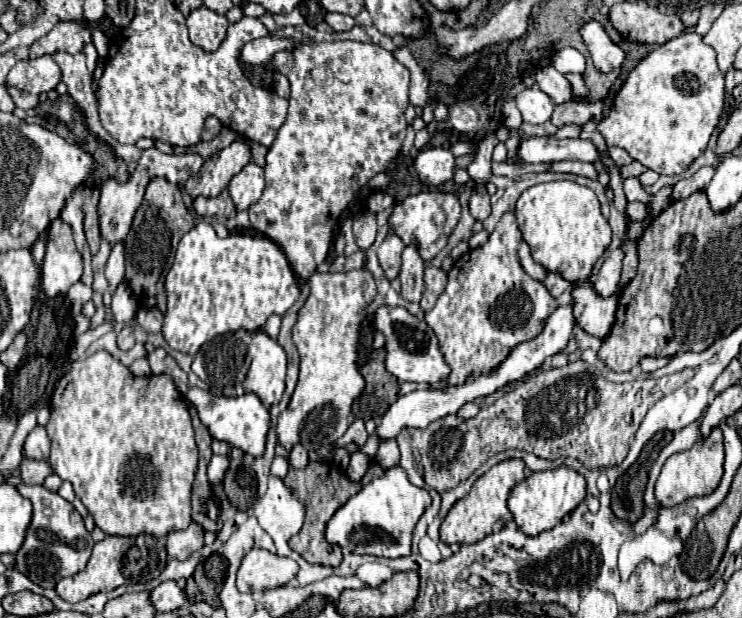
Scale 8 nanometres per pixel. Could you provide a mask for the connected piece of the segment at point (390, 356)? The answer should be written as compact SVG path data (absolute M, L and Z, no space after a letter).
M381 305L375 311L373 325L377 331L381 331L385 335L385 351L387 351L385 367L399 381L415 381L415 383L431 385L431 383L447 379L447 373L451 369L443 361L443 355L439 353L439 345L435 341L433 331L431 331L431 339L429 339L429 325L425 321L419 321L405 307Z

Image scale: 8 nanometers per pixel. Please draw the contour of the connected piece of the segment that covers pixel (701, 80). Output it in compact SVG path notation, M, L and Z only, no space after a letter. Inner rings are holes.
M685 31L683 35L667 41L665 45L651 51L627 77L621 91L613 101L613 109L607 119L599 121L599 131L603 133L607 145L623 147L633 159L641 161L647 169L661 175L683 173L693 159L697 159L719 123L725 99L725 75L719 71L715 61L715 51L701 41L695 31Z

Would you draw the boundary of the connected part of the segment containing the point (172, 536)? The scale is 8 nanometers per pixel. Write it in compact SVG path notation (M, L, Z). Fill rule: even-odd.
M191 523L185 531L173 531L167 535L167 553L179 561L185 561L193 551L203 547L203 529L201 525Z

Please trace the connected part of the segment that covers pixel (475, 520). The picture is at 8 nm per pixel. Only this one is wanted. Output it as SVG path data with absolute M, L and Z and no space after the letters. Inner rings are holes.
M507 459L501 461L497 465L493 465L487 473L483 473L471 487L471 491L467 493L467 497L459 499L447 513L445 521L441 523L441 541L447 545L453 543L477 543L483 537L487 537L489 533L497 533L499 529L505 527L505 523L511 519L511 513L507 509L507 497L511 493L511 489L521 483L525 479L523 475L523 467L525 463L521 459Z

